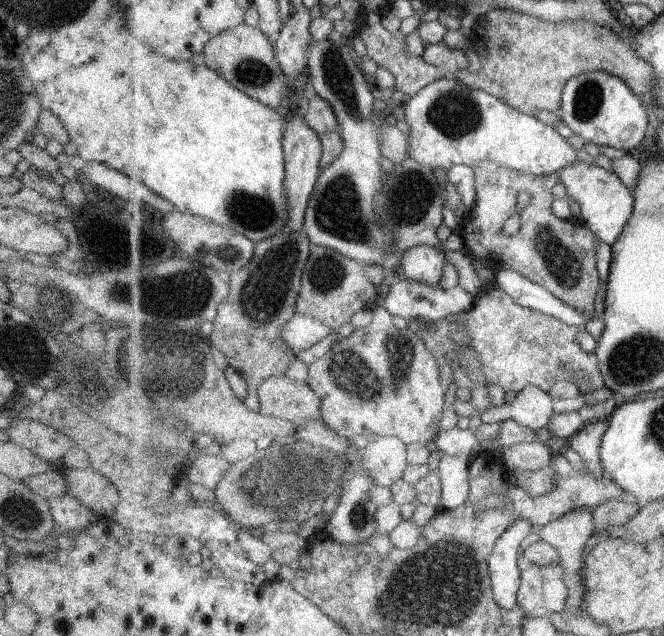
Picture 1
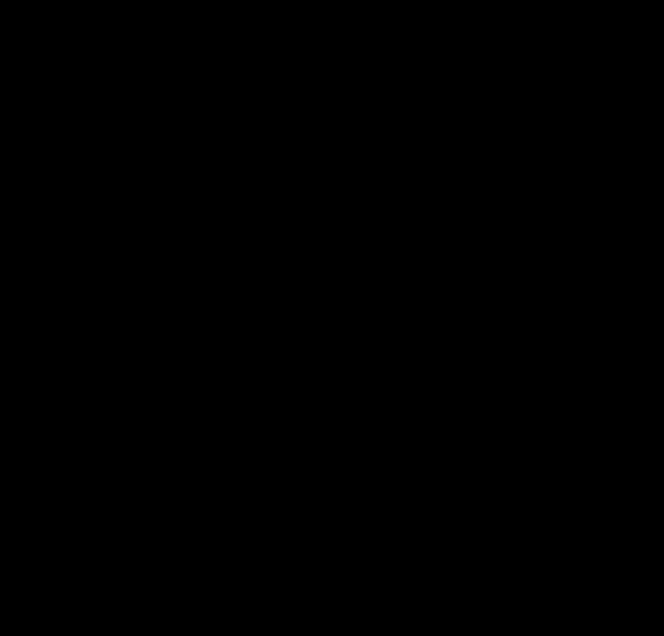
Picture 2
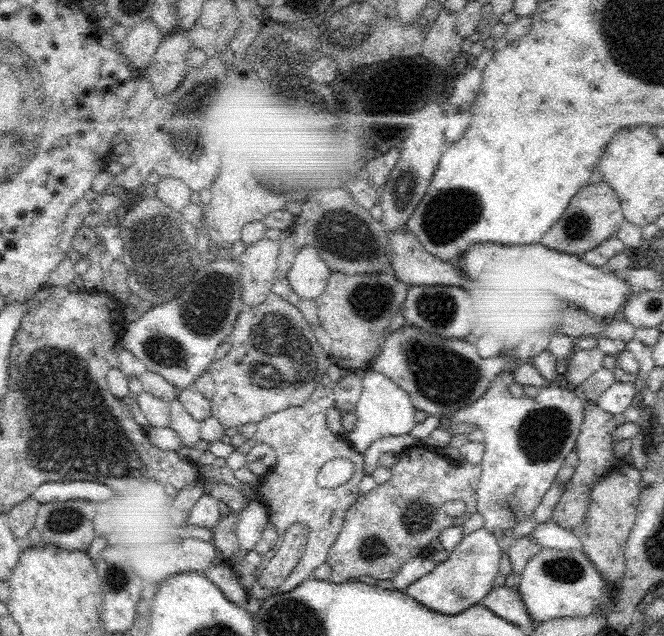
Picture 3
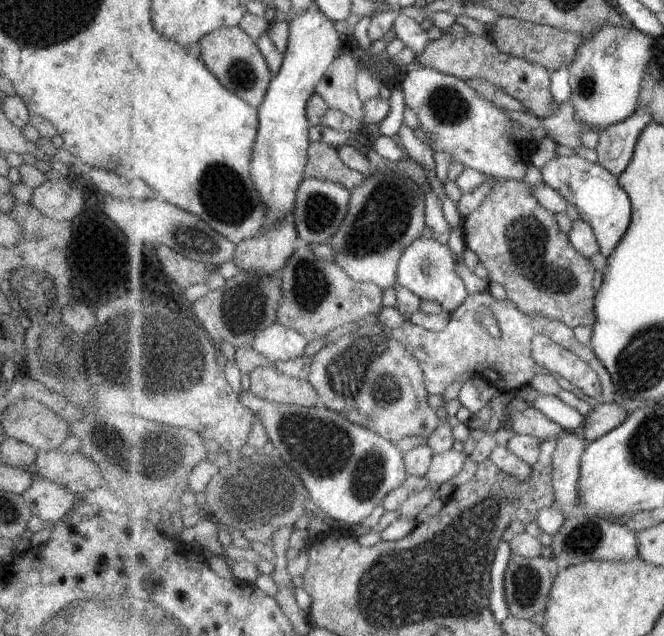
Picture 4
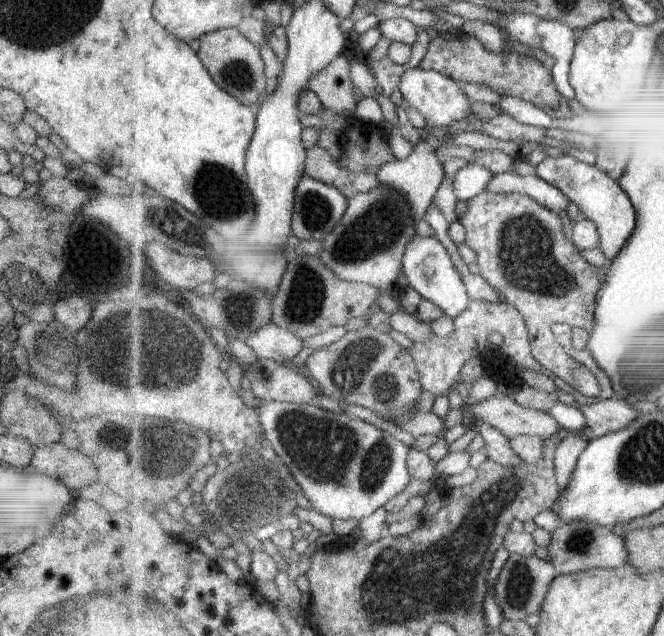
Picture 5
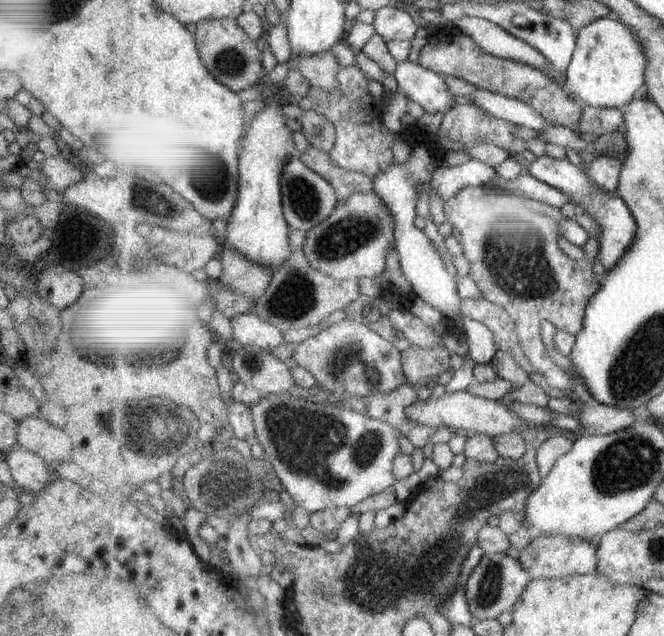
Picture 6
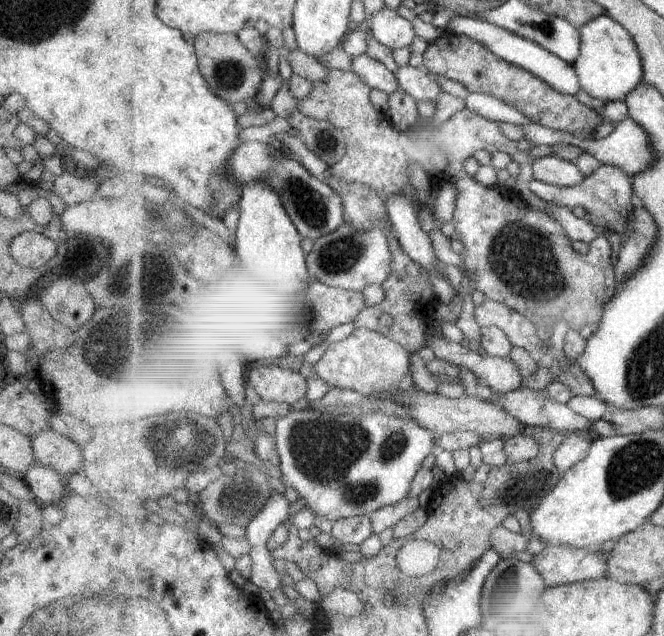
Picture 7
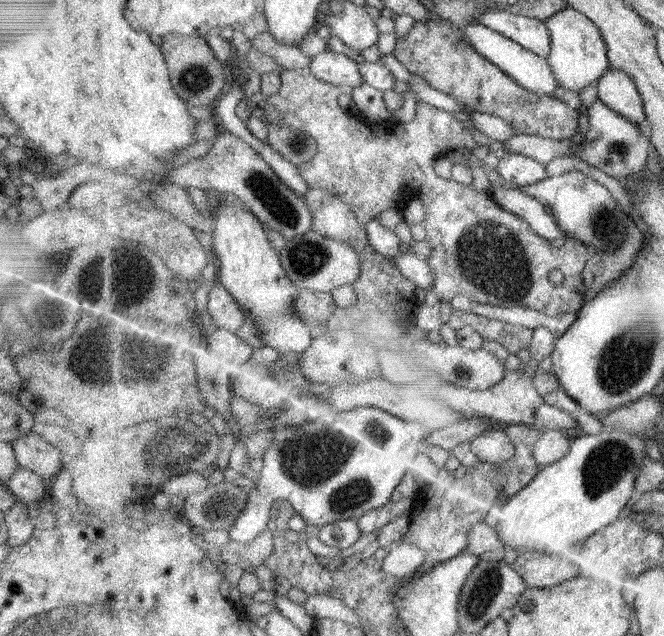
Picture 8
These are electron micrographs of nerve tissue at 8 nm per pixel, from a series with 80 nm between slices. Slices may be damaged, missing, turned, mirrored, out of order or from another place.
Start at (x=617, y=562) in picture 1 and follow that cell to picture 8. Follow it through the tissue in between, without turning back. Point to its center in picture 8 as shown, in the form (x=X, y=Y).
(x=553, y=629)

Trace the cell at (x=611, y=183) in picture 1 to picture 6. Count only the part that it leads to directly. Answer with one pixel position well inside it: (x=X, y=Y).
(x=618, y=226)

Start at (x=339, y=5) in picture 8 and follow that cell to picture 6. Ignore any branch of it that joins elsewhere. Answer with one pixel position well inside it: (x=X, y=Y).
(x=394, y=25)

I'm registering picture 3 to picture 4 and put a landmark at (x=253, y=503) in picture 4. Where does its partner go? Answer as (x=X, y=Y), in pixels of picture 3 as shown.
(x=146, y=242)

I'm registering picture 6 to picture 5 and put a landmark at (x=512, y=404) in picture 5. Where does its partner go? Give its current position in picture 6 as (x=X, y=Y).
(x=496, y=402)

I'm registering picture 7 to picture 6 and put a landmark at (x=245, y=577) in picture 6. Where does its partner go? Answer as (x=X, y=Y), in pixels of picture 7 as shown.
(x=268, y=588)

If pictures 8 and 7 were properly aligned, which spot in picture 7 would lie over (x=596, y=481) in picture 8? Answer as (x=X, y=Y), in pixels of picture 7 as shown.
(x=619, y=488)

